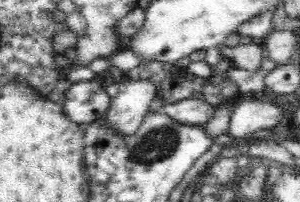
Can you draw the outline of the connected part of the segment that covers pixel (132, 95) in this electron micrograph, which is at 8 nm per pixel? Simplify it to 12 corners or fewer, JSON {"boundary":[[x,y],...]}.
{"boundary":[[153,80],[109,85],[107,126],[122,137],[139,129],[158,93]]}

